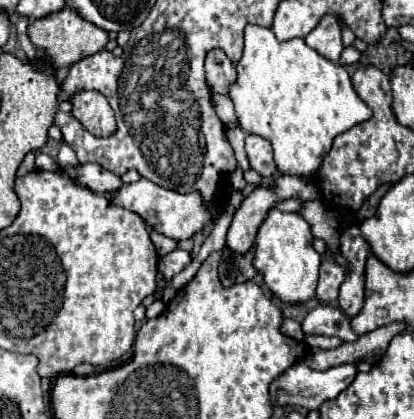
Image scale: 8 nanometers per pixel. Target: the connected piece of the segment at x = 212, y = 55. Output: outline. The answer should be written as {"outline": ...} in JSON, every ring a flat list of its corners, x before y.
{"outline":[[219,48,209,50,205,58,205,78,215,94,227,94,229,84,235,80,235,64]]}

